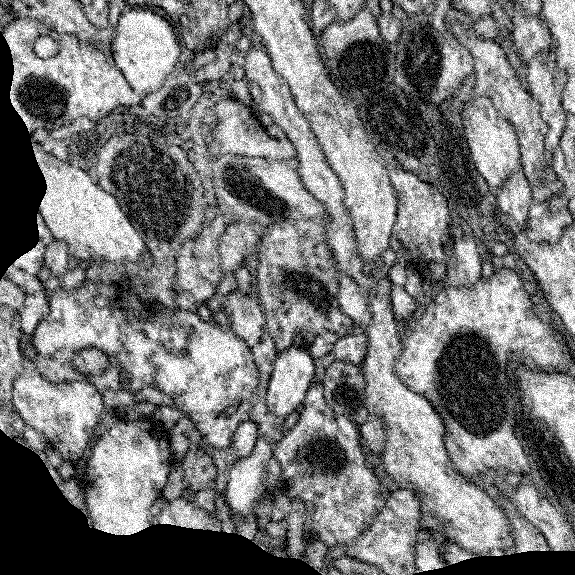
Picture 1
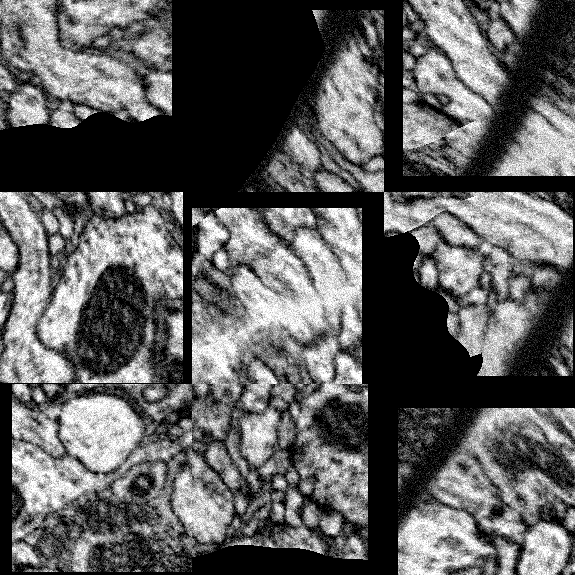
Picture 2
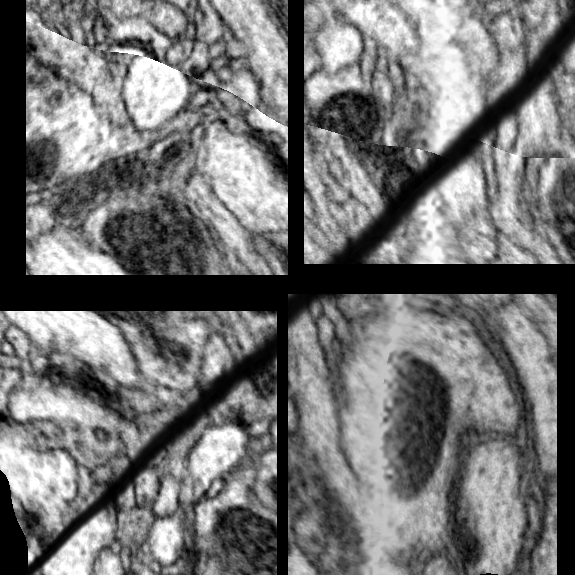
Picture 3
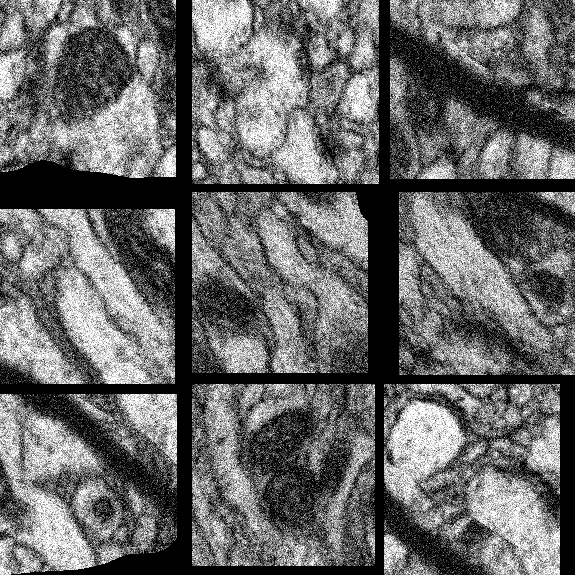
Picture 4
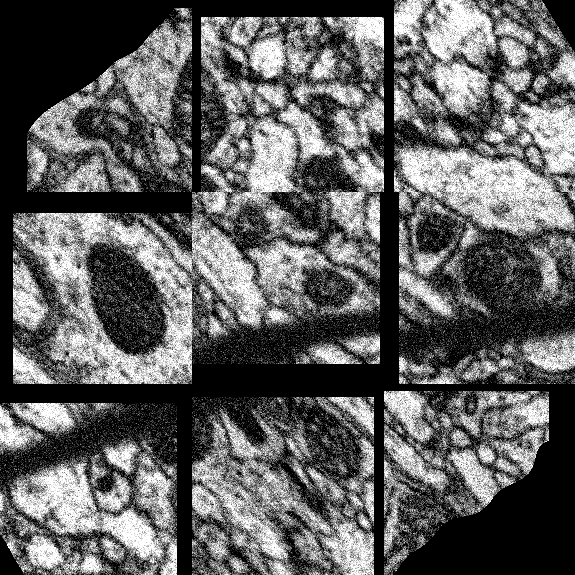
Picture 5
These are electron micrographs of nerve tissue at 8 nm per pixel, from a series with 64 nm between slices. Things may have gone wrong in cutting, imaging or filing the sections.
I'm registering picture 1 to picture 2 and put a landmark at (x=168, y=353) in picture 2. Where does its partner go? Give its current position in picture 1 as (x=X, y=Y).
(x=533, y=428)

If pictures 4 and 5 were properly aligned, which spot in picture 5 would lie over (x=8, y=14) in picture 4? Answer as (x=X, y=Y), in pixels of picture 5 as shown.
(x=295, y=110)

